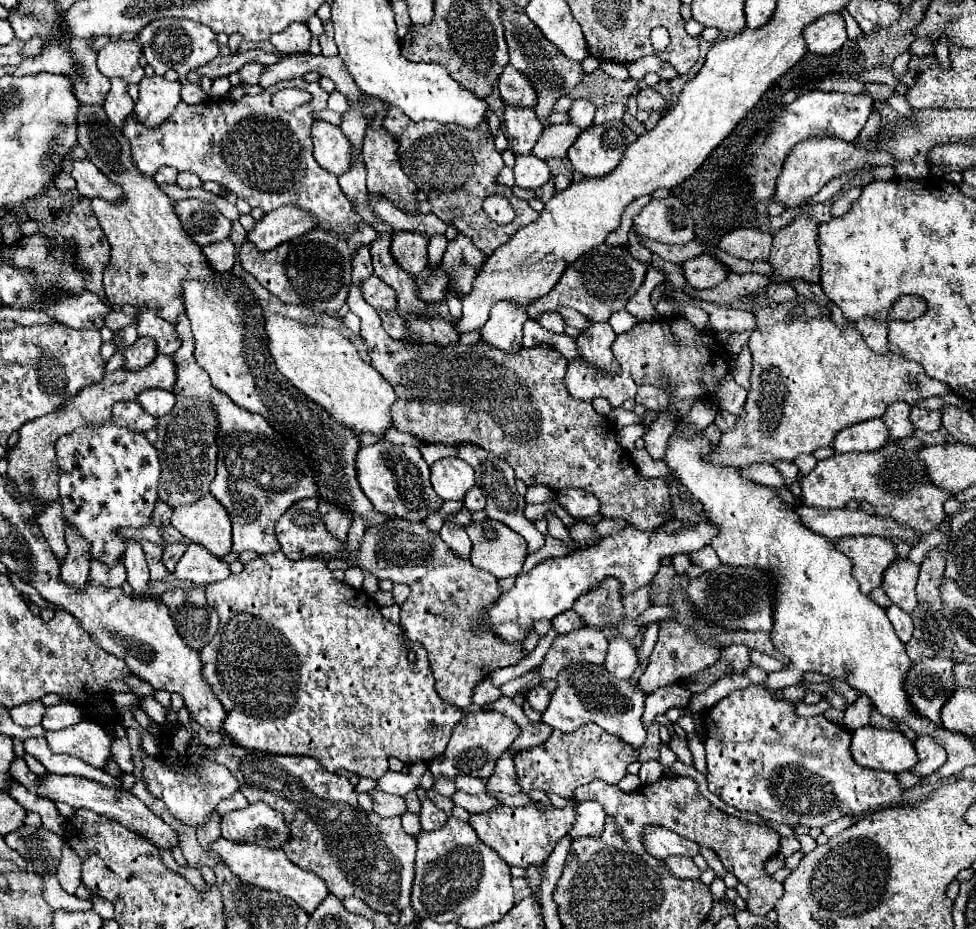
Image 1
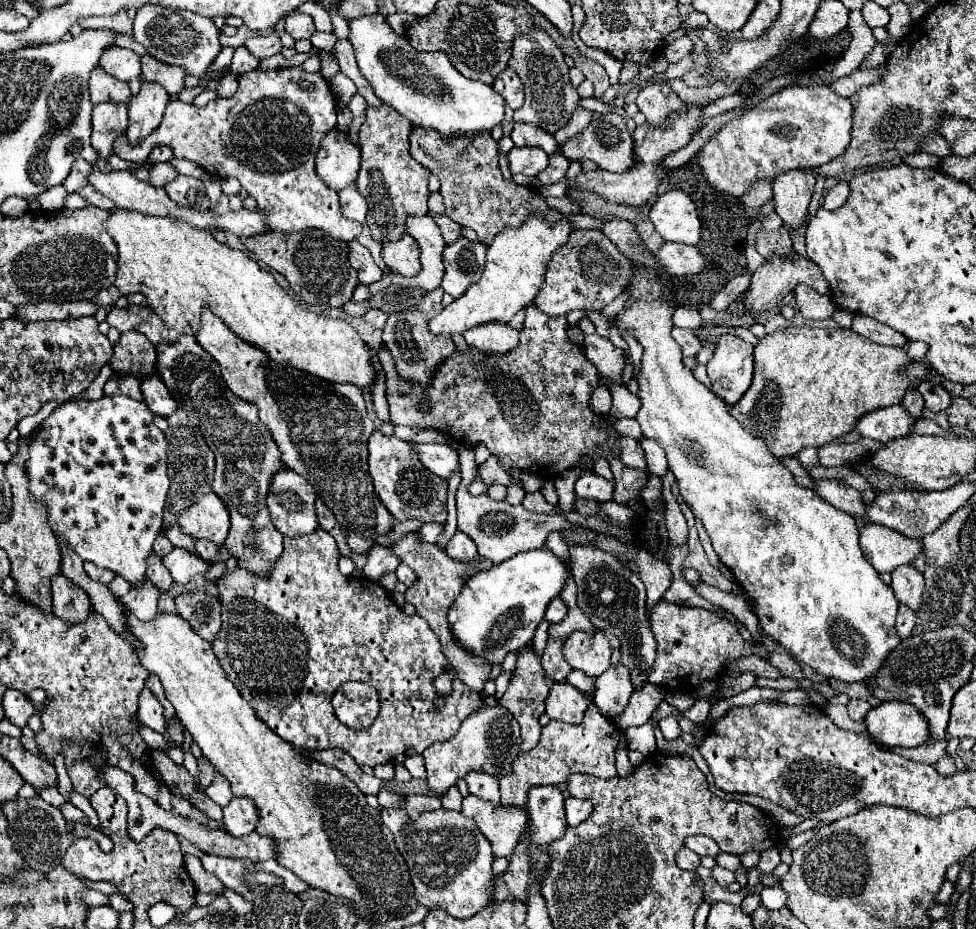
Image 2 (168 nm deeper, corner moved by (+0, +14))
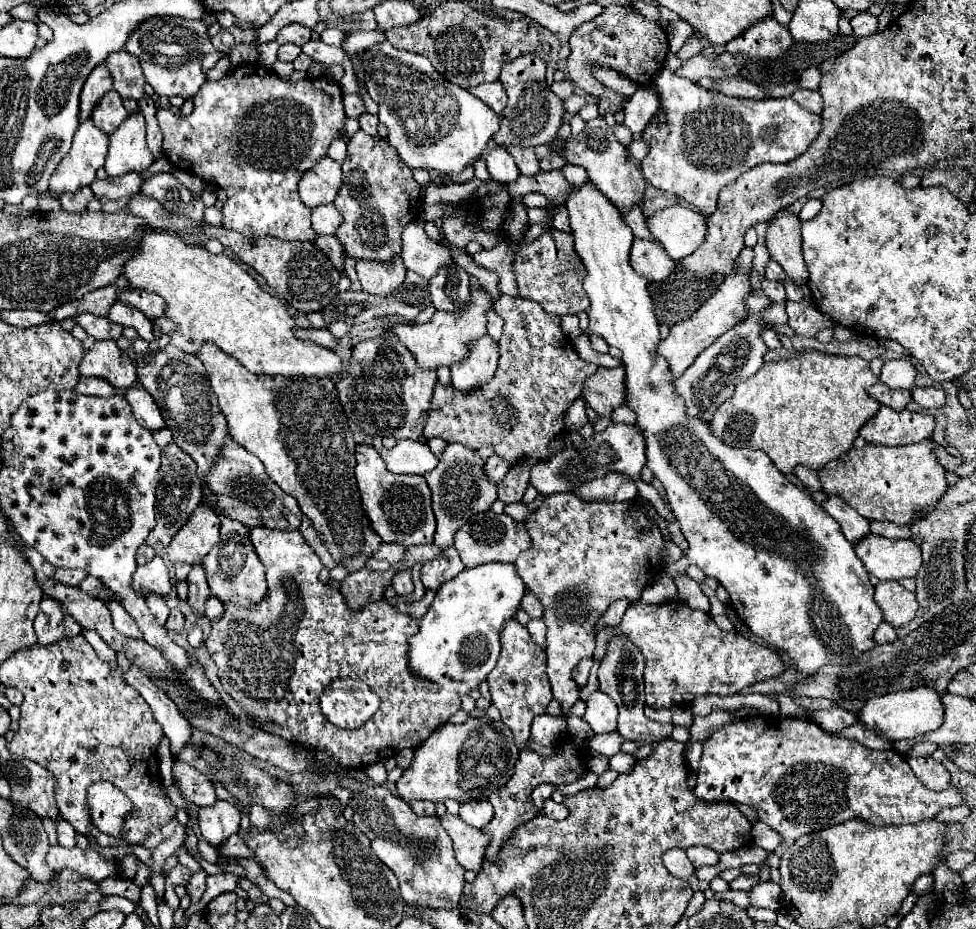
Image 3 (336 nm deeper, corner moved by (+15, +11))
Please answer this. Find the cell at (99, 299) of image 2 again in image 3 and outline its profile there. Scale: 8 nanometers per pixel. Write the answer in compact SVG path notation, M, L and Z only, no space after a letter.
M130 291L126 293L126 303L140 309L148 319L158 319L158 317L164 317L166 313L166 301L156 293Z

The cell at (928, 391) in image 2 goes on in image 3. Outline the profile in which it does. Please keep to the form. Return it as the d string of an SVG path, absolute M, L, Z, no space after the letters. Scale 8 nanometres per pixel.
M918 387L912 391L912 399L922 407L932 409L932 407L942 407L946 397L944 397L944 391L938 387Z

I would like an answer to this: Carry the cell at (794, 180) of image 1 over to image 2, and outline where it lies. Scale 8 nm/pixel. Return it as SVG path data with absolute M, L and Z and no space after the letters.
M791 168L775 176L773 202L775 212L783 218L783 224L793 230L805 222L807 206L813 196L817 174L809 168Z

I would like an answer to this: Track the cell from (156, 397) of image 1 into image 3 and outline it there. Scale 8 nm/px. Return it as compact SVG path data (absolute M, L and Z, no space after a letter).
M142 385L130 387L126 391L126 399L128 399L132 413L140 425L144 425L146 429L152 429L152 431L160 431L166 427L164 419L160 415L160 409L156 407L154 399L148 395L148 391Z

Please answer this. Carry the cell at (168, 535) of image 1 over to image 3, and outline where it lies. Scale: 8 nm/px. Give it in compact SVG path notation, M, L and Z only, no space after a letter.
M194 565L188 575L188 603L194 613L204 615L204 603L210 597L210 589L206 583L206 573L202 565Z

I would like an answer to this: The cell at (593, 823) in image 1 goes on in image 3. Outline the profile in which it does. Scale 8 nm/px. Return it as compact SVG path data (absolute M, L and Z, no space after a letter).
M548 799L548 801L544 801L544 815L550 819L556 819L556 821L562 821L564 817L568 817L568 809L564 805L558 805L552 799Z

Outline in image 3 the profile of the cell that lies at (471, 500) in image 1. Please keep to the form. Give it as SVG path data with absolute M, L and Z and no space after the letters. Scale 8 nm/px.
M492 455L490 459L486 459L486 465L484 465L484 471L488 473L488 477L492 477L492 481L502 481L504 475L508 473L508 467L510 463L504 461L500 455Z

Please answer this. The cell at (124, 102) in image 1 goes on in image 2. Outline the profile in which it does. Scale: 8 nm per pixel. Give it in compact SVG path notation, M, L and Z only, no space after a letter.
M107 102L93 106L93 134L91 144L99 152L99 170L109 172L105 158L111 154L111 142L127 130L127 102Z

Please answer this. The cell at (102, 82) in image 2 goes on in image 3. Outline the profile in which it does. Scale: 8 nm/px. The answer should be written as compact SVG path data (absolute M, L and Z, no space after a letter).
M108 91L102 97L100 105L96 105L96 113L92 113L94 125L100 131L104 131L106 135L112 135L114 129L118 129L118 125L122 121L126 121L126 117L128 117L128 111L124 109L122 99L116 97L116 93L112 93L112 91Z

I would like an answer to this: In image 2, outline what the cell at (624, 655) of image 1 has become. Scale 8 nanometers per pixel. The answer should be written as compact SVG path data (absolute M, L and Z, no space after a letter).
M611 664L597 680L595 680L595 698L593 702L607 718L615 718L623 712L633 692L631 676L627 666Z

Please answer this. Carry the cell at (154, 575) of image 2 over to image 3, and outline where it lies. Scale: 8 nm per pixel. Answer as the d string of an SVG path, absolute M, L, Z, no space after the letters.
M152 595L152 597L146 597L146 605L148 605L150 613L156 617L158 625L164 625L168 615L170 615L170 609L168 609L166 601L160 595Z

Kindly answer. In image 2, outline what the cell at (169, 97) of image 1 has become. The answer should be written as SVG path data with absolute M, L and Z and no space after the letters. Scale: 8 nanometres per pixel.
M141 78L141 90L129 102L129 140L139 142L147 134L151 134L159 126L167 104L169 94L159 82L149 82Z

